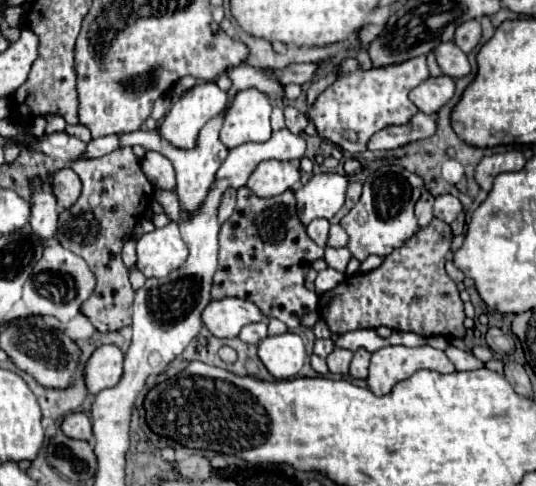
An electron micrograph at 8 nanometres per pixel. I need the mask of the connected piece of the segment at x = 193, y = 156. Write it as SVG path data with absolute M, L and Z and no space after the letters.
M223 115L207 121L205 127L199 133L199 141L197 141L195 149L177 149L177 147L169 145L167 141L163 141L157 131L153 131L153 133L145 133L145 131L123 133L119 137L119 143L121 143L121 147L125 147L125 145L129 145L129 147L141 145L145 149L153 149L153 151L159 151L161 155L165 155L173 163L175 173L177 173L177 189L175 189L175 193L179 197L181 211L183 211L185 217L193 217L203 207L203 203L205 203L205 199L207 199L207 195L209 195L209 191L211 191L211 187L215 183L215 175L217 175L223 159L227 157L227 147L219 141L221 125L223 125Z

